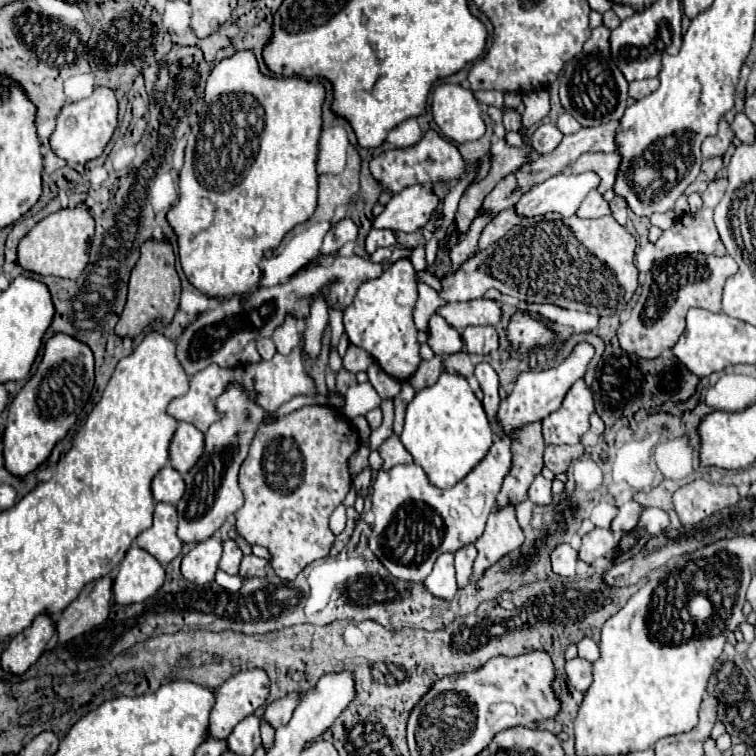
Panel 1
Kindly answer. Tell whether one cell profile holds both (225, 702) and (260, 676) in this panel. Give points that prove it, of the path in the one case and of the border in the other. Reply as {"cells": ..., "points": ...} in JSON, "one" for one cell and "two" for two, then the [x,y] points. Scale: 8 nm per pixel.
{"cells":"one","points":[[235,700]]}

